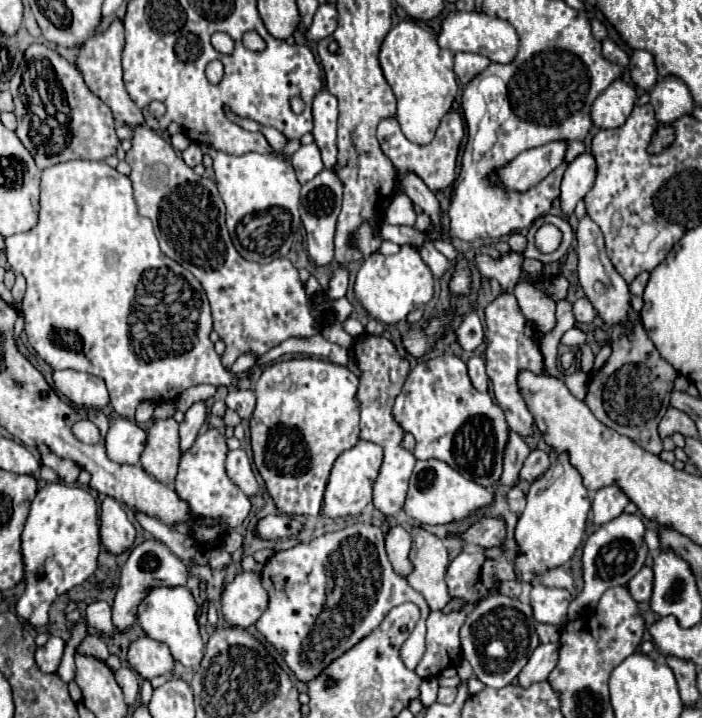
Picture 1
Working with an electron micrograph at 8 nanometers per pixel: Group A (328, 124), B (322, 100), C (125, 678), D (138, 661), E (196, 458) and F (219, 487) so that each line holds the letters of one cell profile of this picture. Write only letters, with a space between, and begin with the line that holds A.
A B
C
D
E F

